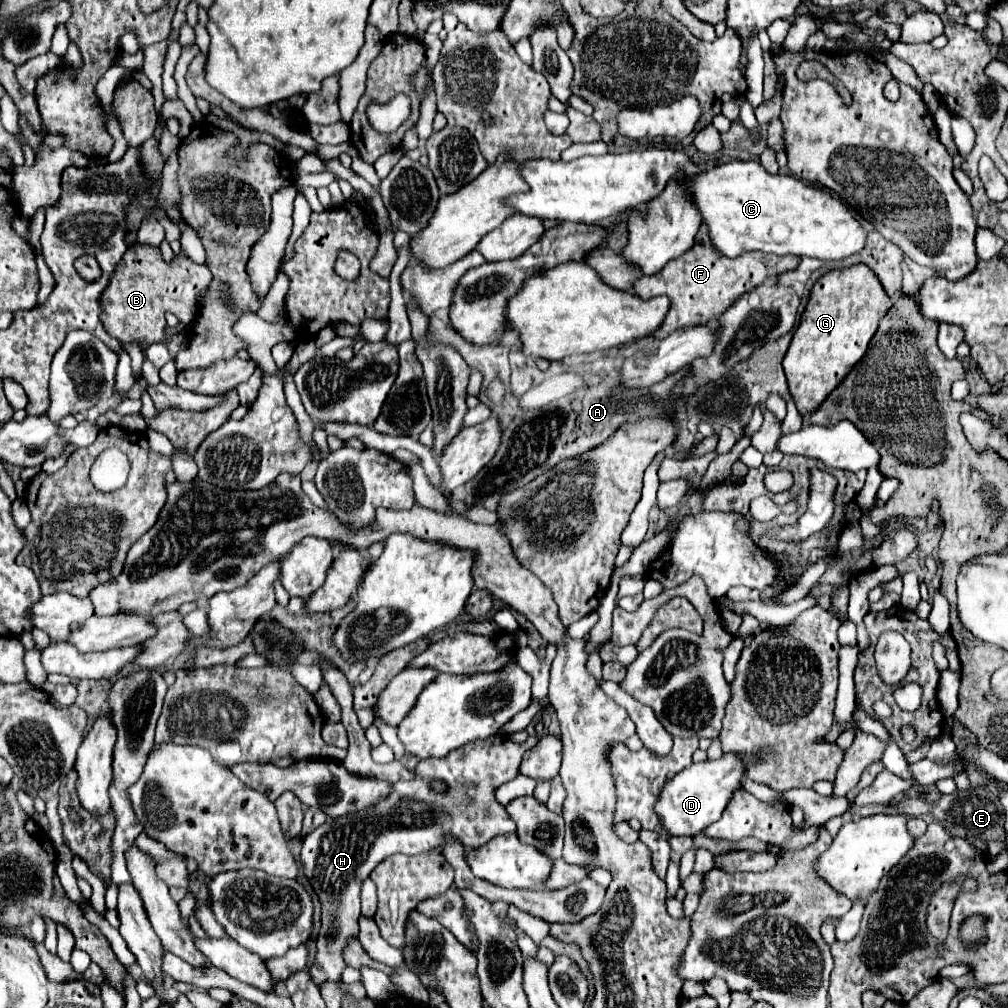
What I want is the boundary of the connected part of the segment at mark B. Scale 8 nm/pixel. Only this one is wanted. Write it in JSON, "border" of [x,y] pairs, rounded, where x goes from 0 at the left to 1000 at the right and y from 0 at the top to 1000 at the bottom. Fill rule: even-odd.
{"border":[[[128,244],[124,254],[114,266],[114,272],[100,294],[102,304],[114,304],[110,331],[116,333],[124,341],[136,339],[140,347],[146,347],[150,341],[164,341],[170,355],[174,357],[176,351],[188,345],[186,333],[180,331],[166,331],[164,312],[172,310],[180,319],[189,319],[195,312],[193,294],[199,286],[203,286],[211,278],[211,272],[205,264],[189,260],[186,254],[176,254],[170,262],[160,256],[158,246],[150,244]]]}

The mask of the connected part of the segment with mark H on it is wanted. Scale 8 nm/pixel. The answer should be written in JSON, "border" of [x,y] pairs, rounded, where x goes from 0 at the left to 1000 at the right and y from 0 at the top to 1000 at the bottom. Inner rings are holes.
{"border":[[[529,728],[523,732],[521,738],[507,736],[505,730],[491,730],[483,734],[471,734],[457,742],[447,744],[440,752],[426,752],[419,754],[413,761],[414,772],[408,776],[392,776],[388,788],[382,794],[376,794],[374,798],[346,806],[342,810],[332,812],[330,815],[322,815],[320,819],[313,821],[309,827],[301,831],[301,843],[299,843],[299,855],[303,859],[303,869],[311,877],[313,885],[318,891],[318,923],[314,929],[314,948],[311,958],[307,960],[309,970],[318,976],[322,972],[336,972],[338,962],[342,960],[338,942],[346,929],[354,929],[354,911],[358,907],[358,877],[368,867],[368,863],[382,853],[388,847],[420,847],[426,843],[438,845],[438,831],[441,827],[449,827],[451,831],[457,831],[461,841],[473,841],[485,835],[487,831],[495,827],[511,827],[513,819],[505,812],[501,800],[497,800],[491,792],[491,784],[509,774],[513,770],[515,758],[519,748],[529,742],[529,738],[535,736],[535,730]],[[436,772],[445,780],[443,788],[432,788],[426,782],[426,774]]]}

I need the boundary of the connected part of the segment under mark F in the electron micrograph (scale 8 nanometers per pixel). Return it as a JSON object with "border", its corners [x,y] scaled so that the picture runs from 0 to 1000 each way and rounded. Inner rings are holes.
{"border":[[[695,224],[689,236],[689,242],[676,256],[662,260],[662,264],[656,270],[648,274],[638,274],[636,278],[632,278],[630,292],[634,292],[640,298],[654,292],[660,292],[666,296],[664,312],[660,319],[652,325],[652,331],[648,331],[652,335],[660,335],[668,327],[674,327],[676,323],[701,321],[703,317],[715,313],[731,296],[735,296],[745,286],[789,266],[791,266],[791,254],[787,252],[765,254],[755,250],[739,250],[729,256],[721,256],[711,246],[707,246],[703,228]]]}

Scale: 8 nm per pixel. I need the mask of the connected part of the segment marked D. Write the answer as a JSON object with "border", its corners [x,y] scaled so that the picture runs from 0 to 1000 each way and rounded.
{"border":[[[731,746],[717,748],[713,754],[699,754],[693,758],[686,758],[676,764],[660,782],[656,784],[656,792],[652,796],[652,808],[658,813],[658,819],[668,829],[689,829],[699,823],[703,817],[711,815],[729,790],[735,784],[735,776],[739,770],[737,750]]]}

